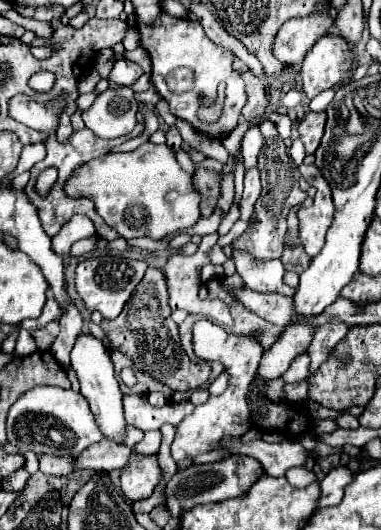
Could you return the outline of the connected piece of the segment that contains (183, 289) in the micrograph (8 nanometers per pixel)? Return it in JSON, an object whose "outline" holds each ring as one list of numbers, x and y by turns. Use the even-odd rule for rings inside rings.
{"outline":[[219,233,205,235,199,251,191,257,177,257,171,255,167,265,163,267,171,291,169,305,171,309,185,309,189,313,203,313,203,301,197,297,199,291,199,267,209,263,207,251,217,243]]}

